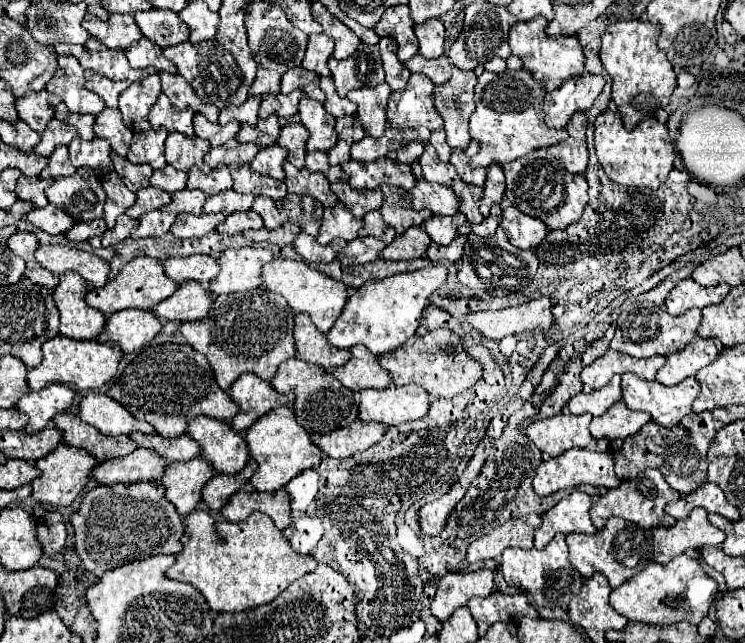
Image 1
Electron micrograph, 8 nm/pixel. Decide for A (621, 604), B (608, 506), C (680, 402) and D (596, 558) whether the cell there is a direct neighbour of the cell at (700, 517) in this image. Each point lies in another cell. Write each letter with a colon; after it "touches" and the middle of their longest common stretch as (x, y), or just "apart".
A: touches (669, 560)
B: touches (661, 525)
C: apart
D: touches (652, 545)

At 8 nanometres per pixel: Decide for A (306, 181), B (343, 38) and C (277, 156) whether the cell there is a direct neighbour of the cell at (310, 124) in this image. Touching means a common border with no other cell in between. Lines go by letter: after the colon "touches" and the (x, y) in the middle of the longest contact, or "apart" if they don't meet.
A: apart
B: apart
C: apart

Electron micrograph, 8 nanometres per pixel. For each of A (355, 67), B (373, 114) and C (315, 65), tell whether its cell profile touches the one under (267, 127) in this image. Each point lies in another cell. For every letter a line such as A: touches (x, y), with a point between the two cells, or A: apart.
A: apart
B: apart
C: apart

